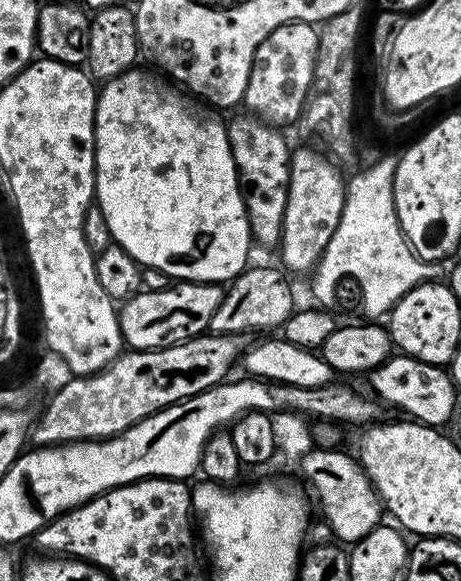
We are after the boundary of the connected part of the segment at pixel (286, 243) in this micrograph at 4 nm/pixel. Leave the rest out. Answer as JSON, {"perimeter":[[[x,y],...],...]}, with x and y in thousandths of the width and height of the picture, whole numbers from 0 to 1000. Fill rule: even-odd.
{"perimeter":[[[692,255],[685,256],[640,258],[625,303],[616,403],[607,408],[603,434],[616,448],[614,461],[636,463],[642,470],[683,465],[692,456],[694,442],[707,432],[746,361],[748,306],[738,306],[740,293]]]}

